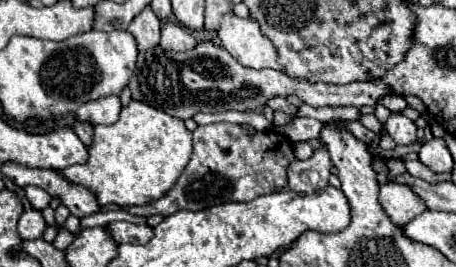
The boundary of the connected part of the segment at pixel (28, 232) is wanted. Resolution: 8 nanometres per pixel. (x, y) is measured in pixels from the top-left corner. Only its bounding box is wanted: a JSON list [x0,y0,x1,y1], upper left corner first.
[16,209,46,239]

